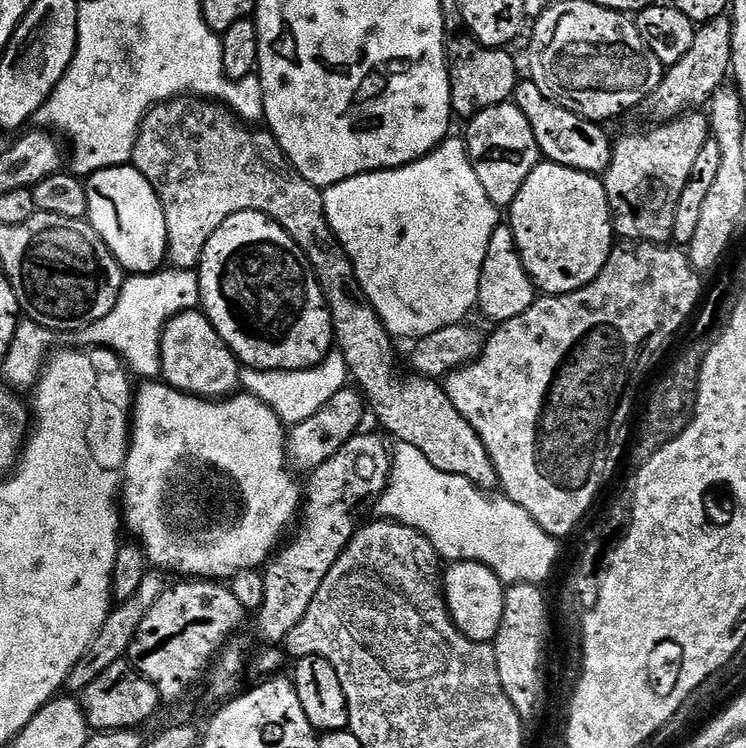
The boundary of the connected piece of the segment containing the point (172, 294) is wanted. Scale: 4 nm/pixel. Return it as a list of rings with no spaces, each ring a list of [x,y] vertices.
[[[171,267],[158,272],[131,275],[124,281],[114,310],[110,310],[106,318],[83,329],[78,336],[79,343],[111,348],[140,372],[159,369],[161,334],[165,325],[180,312],[195,309],[199,302],[200,278],[193,269]]]

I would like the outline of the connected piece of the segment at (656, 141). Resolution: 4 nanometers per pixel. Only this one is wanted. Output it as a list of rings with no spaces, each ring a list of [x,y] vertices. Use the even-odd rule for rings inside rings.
[[[693,110],[647,130],[615,141],[612,165],[602,179],[615,235],[624,242],[667,245],[674,234],[674,216],[678,214],[682,190],[690,182],[690,170],[694,170],[698,153],[710,139],[710,120],[703,111]]]

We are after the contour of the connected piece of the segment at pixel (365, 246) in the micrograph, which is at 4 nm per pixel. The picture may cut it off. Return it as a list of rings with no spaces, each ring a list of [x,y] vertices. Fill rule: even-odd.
[[[449,138],[431,152],[428,156],[407,164],[401,168],[387,168],[384,172],[364,172],[354,178],[346,178],[343,182],[345,204],[340,204],[336,212],[344,221],[333,223],[334,234],[340,240],[340,245],[352,260],[354,270],[364,293],[370,298],[376,312],[382,318],[386,330],[393,338],[405,336],[409,342],[422,336],[429,336],[451,324],[461,323],[468,311],[477,307],[478,286],[482,278],[482,262],[486,258],[486,246],[490,246],[490,238],[494,234],[498,223],[498,209],[490,202],[486,190],[482,190],[482,182],[478,182],[478,174],[474,174],[472,159],[468,153],[467,143],[463,139]]]

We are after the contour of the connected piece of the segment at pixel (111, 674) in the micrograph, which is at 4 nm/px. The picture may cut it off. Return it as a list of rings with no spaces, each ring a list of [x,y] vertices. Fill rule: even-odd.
[[[127,659],[114,662],[106,674],[90,682],[82,694],[84,713],[89,729],[96,732],[122,732],[136,730],[144,724],[162,705],[160,691]]]

